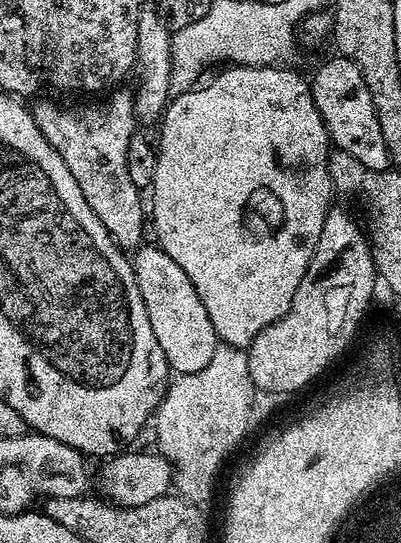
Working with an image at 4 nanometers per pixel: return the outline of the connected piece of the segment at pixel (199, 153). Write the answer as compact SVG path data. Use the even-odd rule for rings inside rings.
M229 64L221 68L224 69L221 73L214 74L212 78L209 76L199 87L193 87L173 96L158 125L158 130L160 129L160 141L158 140L156 150L158 172L154 174L154 183L150 190L150 196L152 196L152 201L150 197L150 221L157 228L158 245L190 277L195 291L198 291L199 299L206 307L219 340L237 347L251 345L263 329L270 327L270 323L282 319L282 315L290 311L294 291L298 291L298 283L302 283L302 275L306 275L318 239L322 235L322 223L326 223L328 210L334 205L332 201L334 190L328 174L330 152L328 128L326 123L322 123L322 115L318 115L318 107L314 107L309 78L288 68L292 67L278 65L250 67Z

